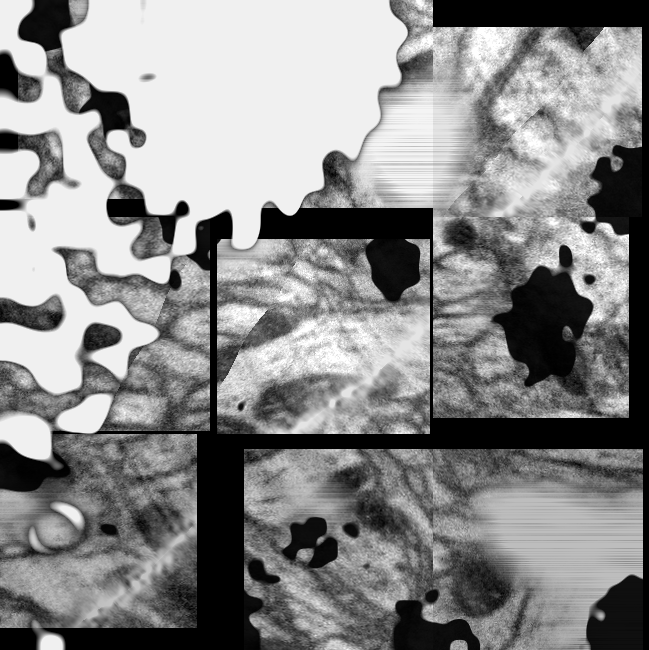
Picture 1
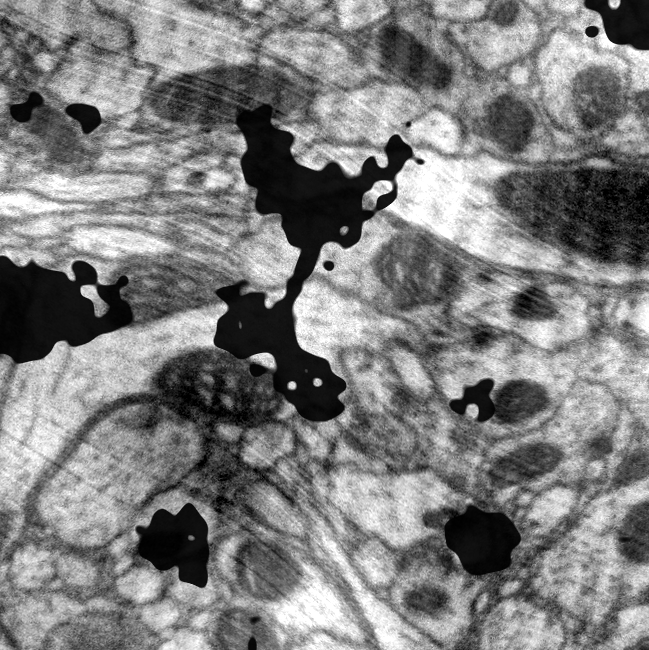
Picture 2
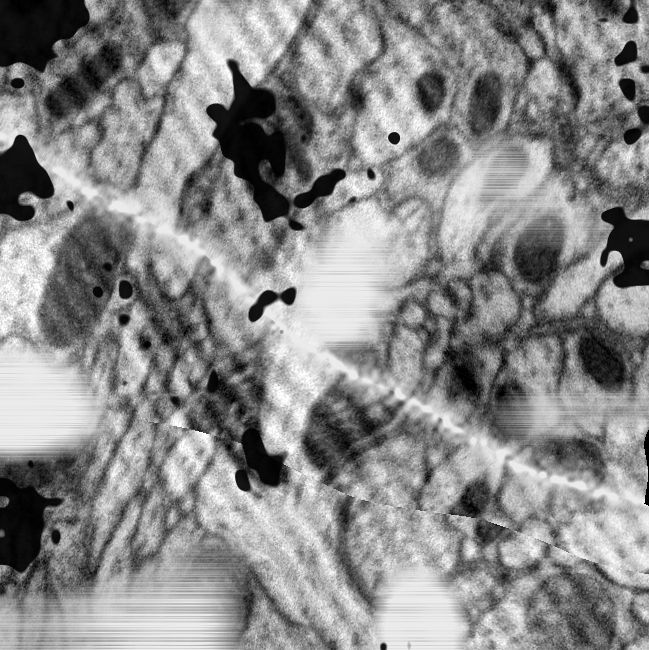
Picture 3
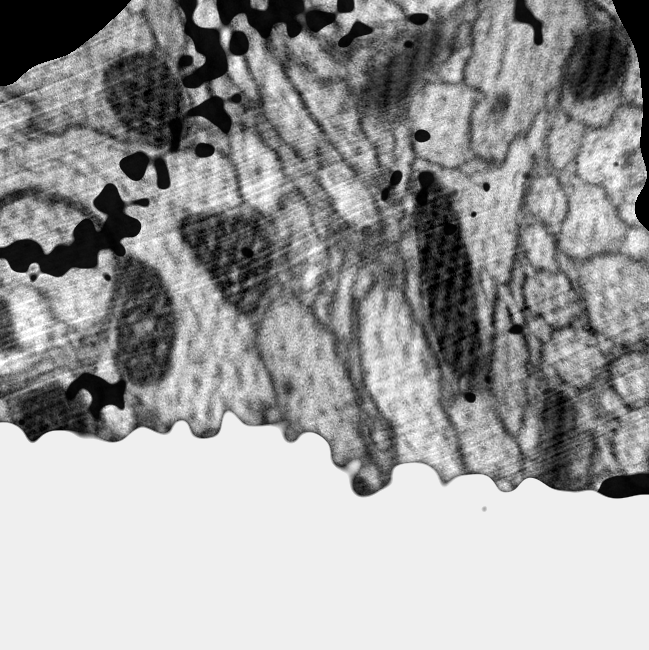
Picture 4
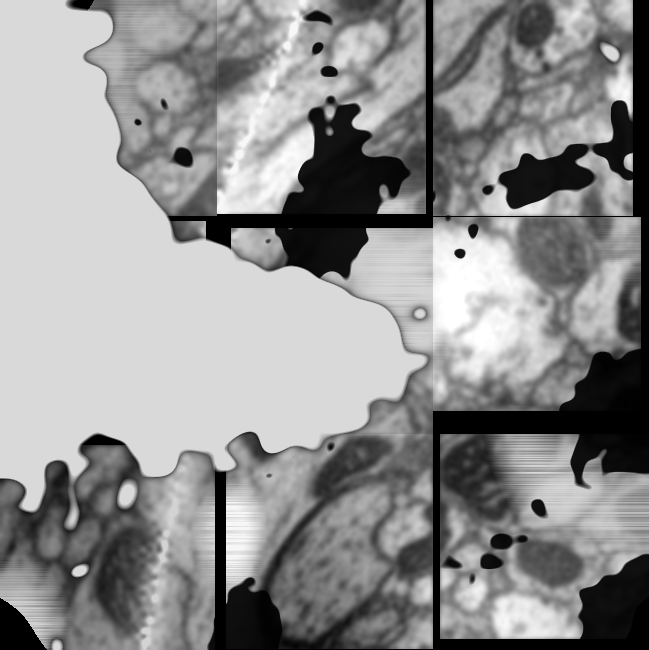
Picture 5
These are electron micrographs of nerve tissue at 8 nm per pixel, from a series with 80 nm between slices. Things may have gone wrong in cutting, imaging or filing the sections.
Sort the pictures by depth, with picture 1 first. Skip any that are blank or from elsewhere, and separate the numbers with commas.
1, 2, 3, 4, 5

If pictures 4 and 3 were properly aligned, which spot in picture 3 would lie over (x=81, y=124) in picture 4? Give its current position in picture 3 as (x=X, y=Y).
(x=281, y=618)

